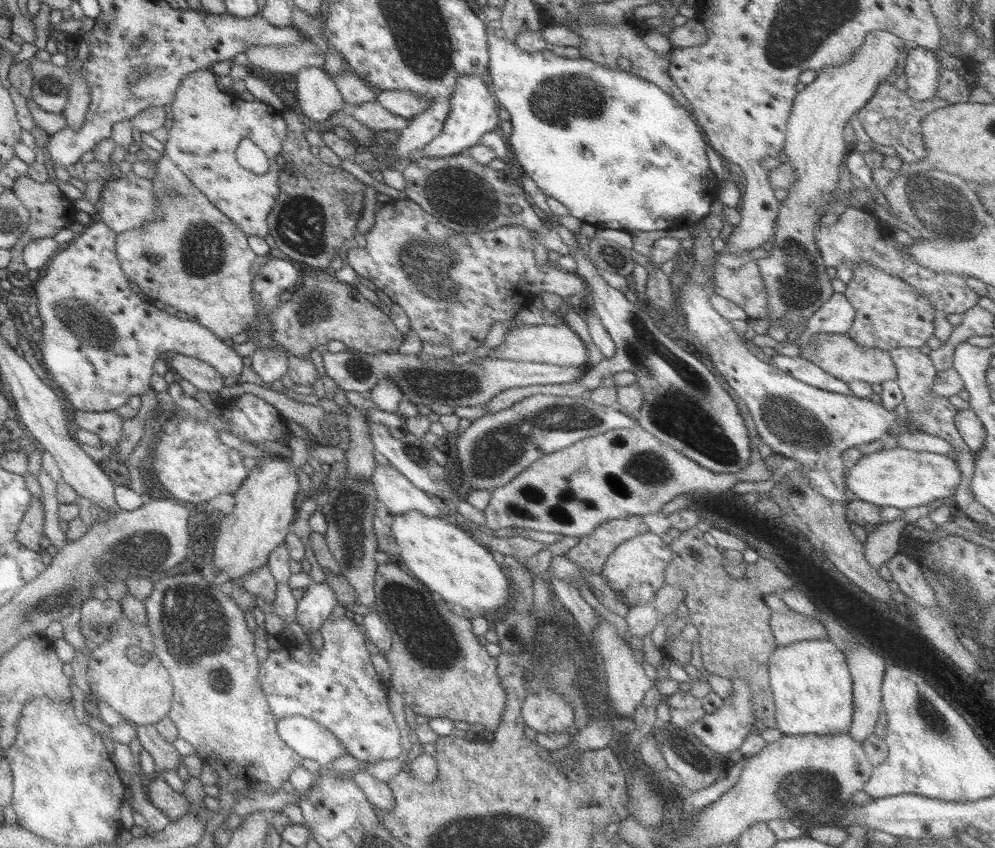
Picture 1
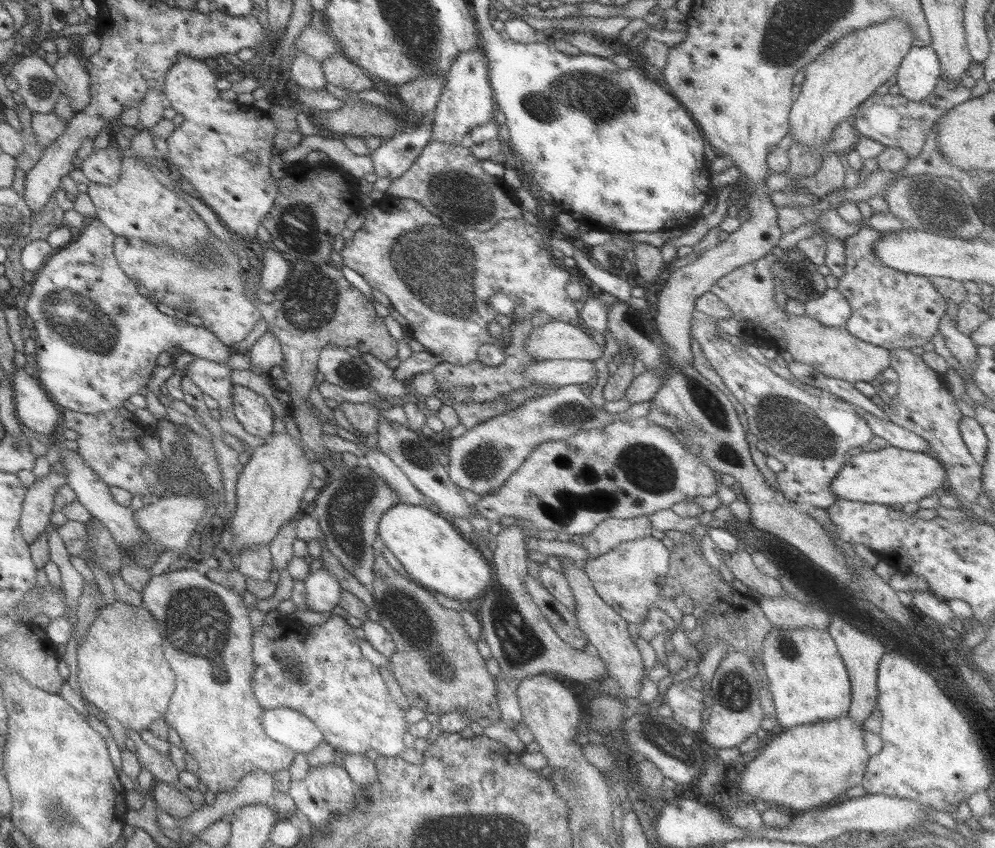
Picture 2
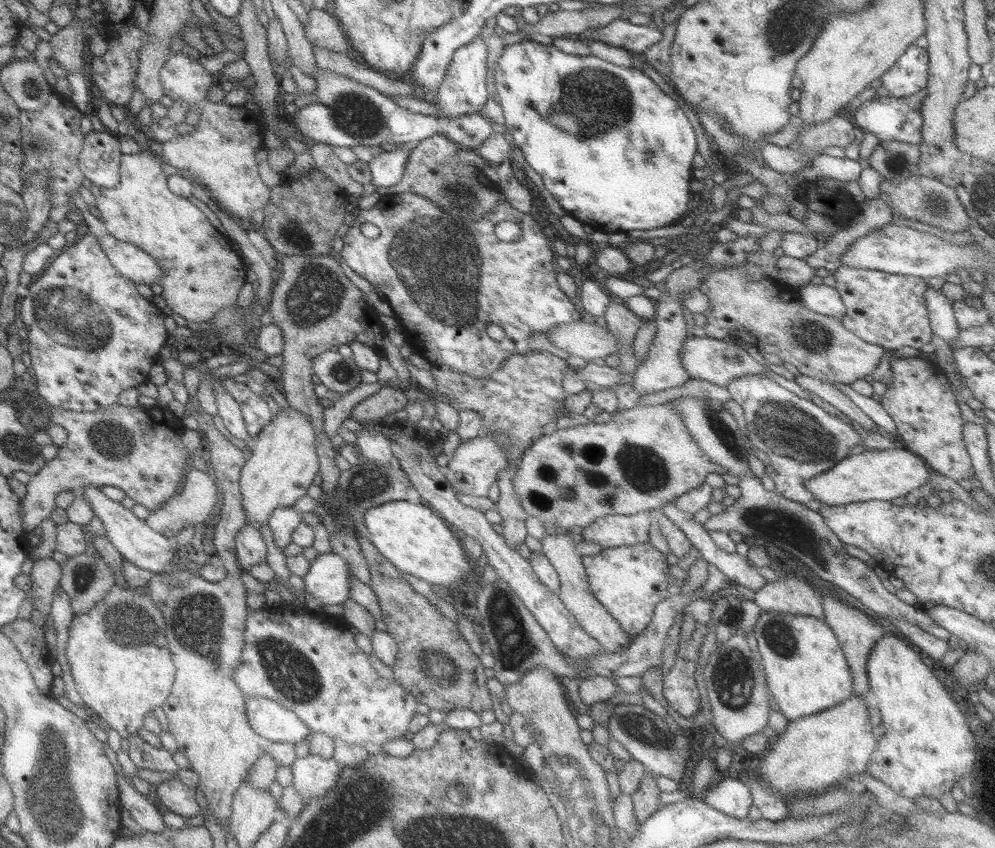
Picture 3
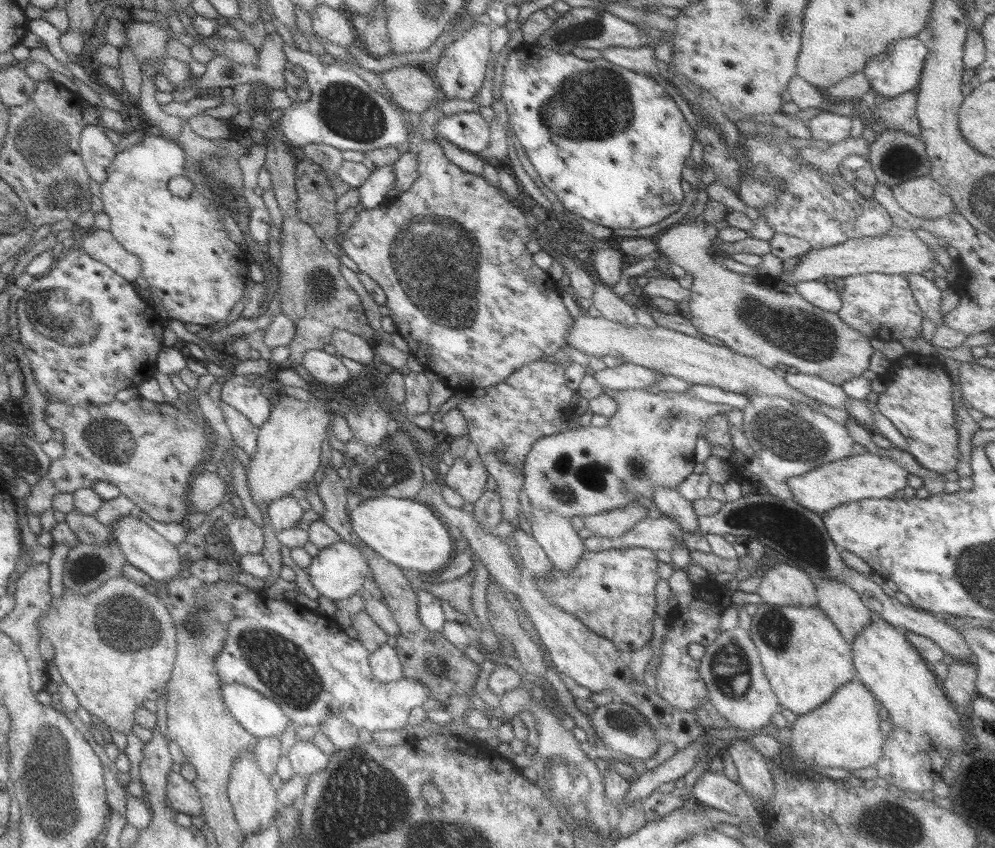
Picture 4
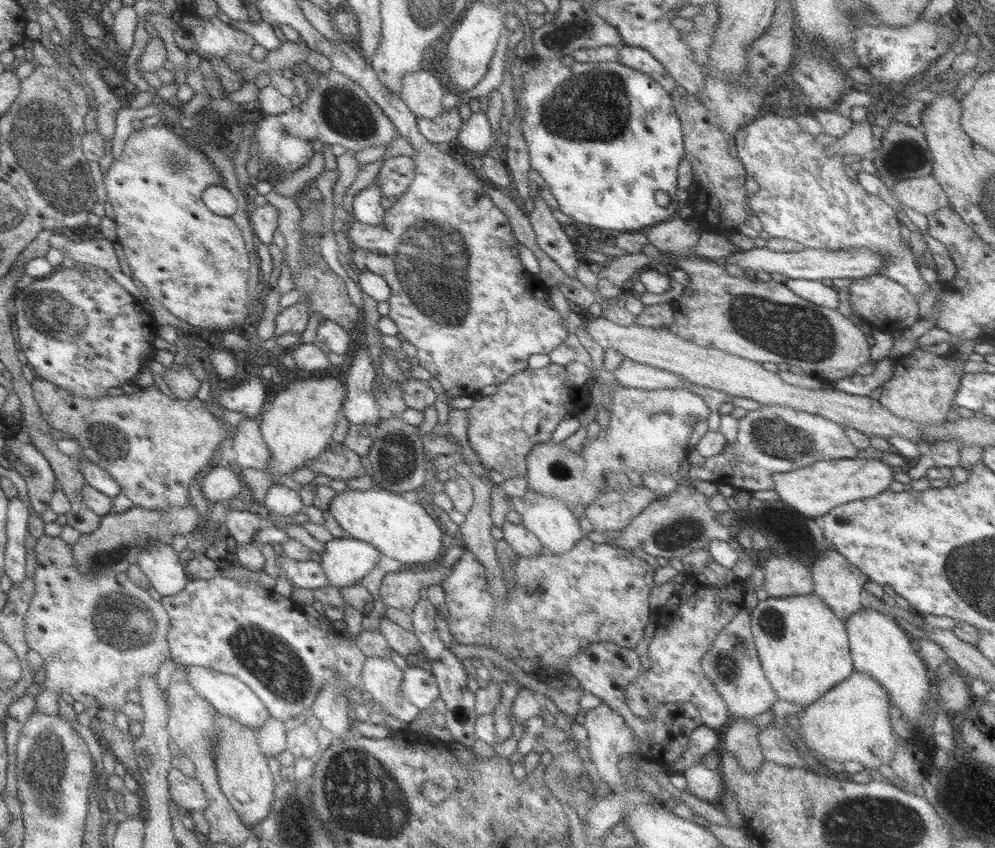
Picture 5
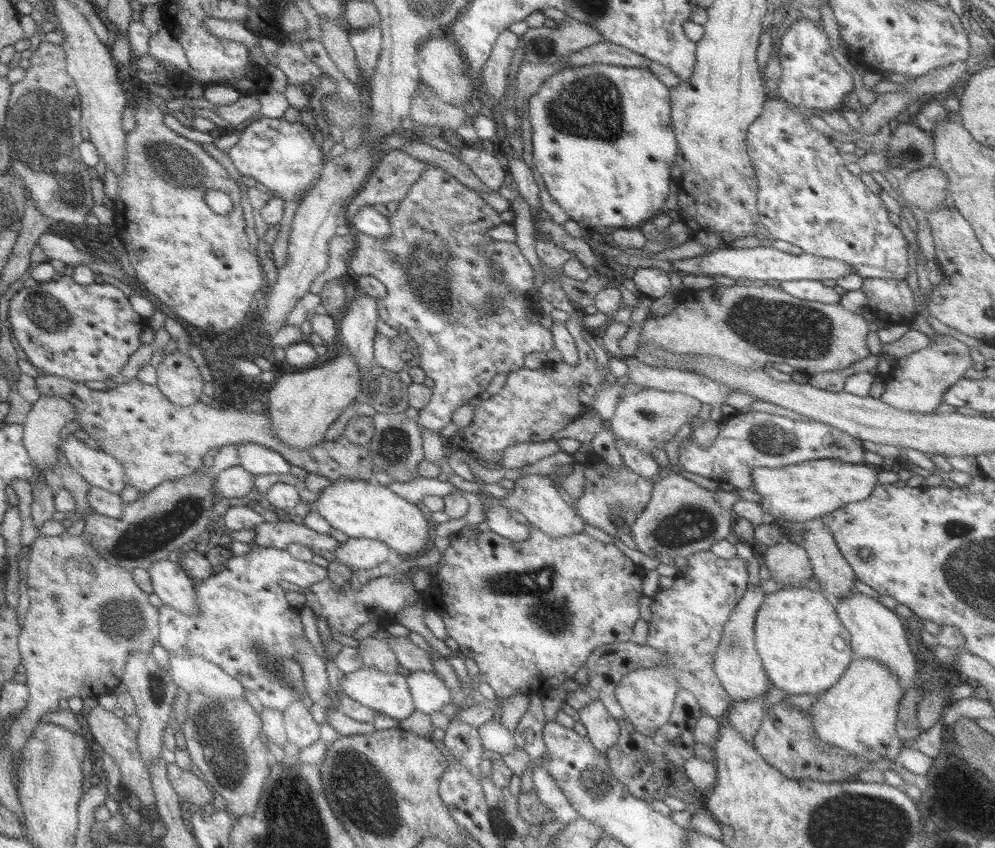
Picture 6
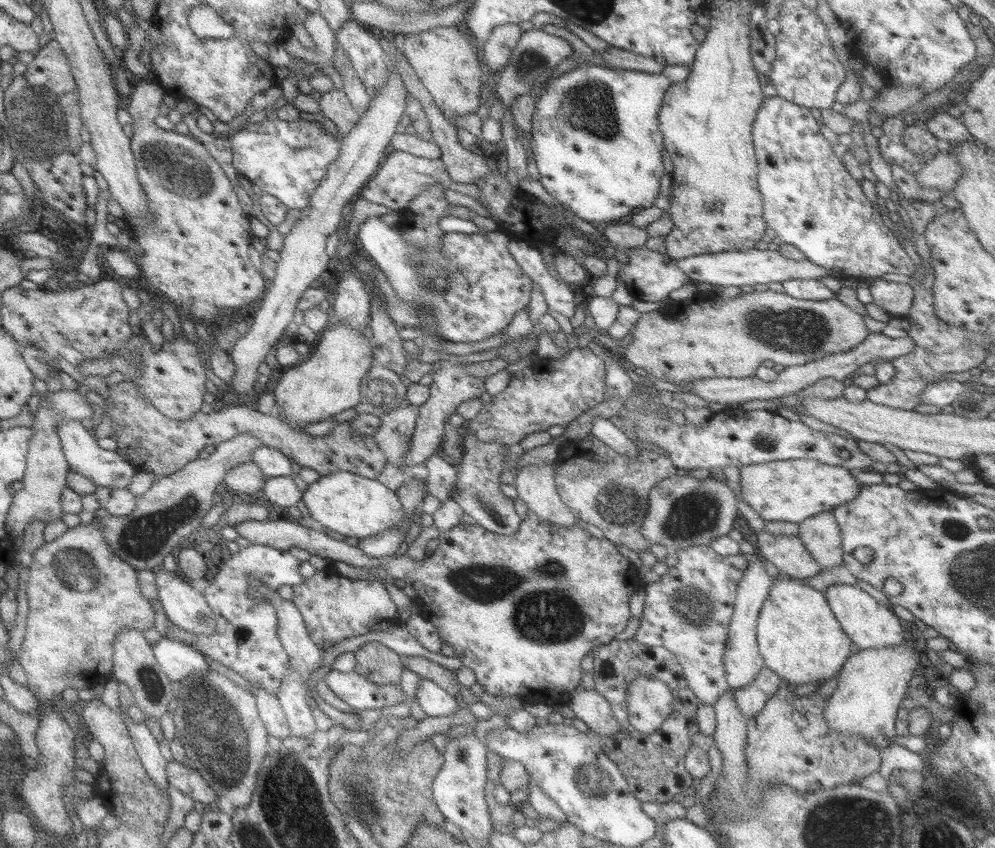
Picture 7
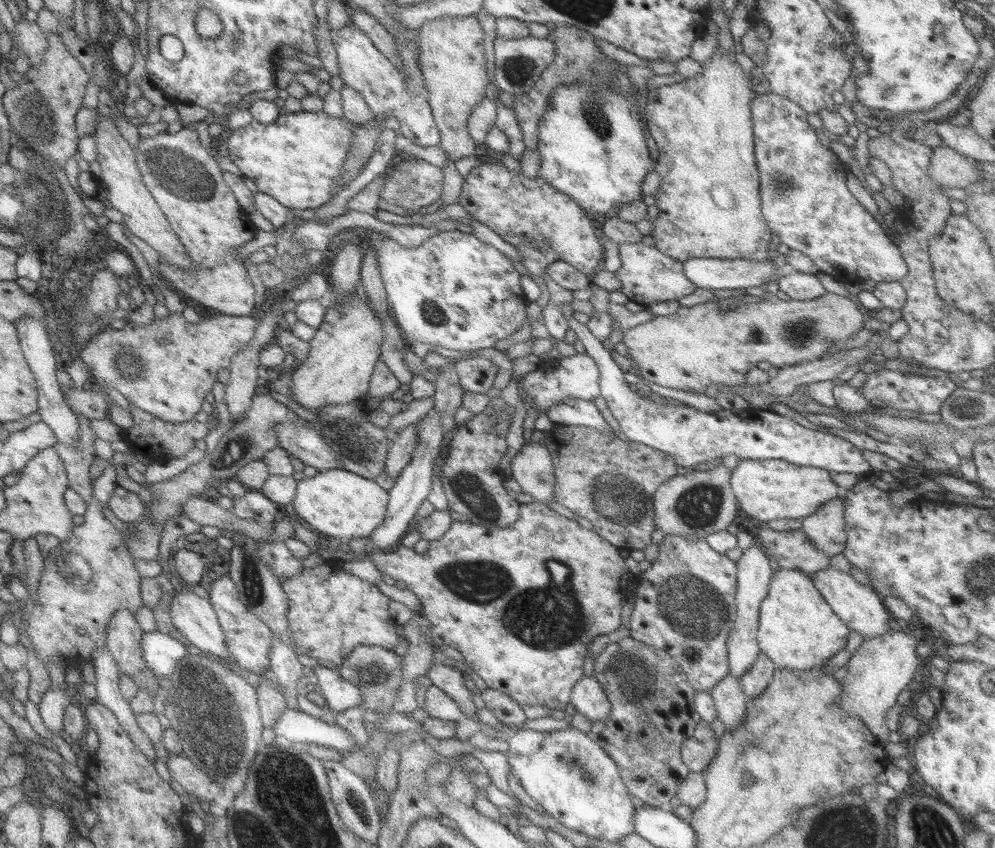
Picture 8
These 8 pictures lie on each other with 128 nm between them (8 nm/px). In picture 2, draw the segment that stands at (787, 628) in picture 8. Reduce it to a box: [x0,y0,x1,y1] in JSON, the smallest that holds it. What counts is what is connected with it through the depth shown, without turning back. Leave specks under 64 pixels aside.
[760,627,850,731]

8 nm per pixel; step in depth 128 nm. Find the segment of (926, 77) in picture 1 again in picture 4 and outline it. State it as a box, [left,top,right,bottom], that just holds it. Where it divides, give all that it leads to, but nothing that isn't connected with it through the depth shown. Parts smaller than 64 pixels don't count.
[862,36,927,99]

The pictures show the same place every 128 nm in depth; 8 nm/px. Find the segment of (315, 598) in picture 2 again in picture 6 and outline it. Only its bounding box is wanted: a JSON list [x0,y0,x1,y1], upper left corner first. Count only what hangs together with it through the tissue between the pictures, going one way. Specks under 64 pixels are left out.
[333,538,391,570]

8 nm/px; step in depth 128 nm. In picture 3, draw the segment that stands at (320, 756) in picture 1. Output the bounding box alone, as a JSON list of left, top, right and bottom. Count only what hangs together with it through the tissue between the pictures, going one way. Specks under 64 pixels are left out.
[245,696,311,745]

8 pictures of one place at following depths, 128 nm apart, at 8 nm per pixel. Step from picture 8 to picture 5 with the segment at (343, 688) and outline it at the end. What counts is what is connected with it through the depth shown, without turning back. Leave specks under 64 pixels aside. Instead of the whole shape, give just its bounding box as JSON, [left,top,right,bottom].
[360,657,418,723]

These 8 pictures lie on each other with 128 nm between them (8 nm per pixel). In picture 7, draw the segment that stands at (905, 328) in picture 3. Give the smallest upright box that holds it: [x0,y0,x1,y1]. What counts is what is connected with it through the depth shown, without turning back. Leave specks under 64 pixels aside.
[867,278,913,318]

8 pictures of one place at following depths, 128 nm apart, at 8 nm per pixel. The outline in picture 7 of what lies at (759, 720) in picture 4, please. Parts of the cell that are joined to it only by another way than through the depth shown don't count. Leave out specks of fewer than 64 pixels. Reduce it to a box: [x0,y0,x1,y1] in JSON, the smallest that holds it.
[722,557,772,692]

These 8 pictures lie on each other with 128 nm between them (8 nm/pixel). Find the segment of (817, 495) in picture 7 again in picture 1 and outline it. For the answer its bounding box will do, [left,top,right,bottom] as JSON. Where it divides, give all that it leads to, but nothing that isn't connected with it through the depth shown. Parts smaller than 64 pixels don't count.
[844,447,960,511]

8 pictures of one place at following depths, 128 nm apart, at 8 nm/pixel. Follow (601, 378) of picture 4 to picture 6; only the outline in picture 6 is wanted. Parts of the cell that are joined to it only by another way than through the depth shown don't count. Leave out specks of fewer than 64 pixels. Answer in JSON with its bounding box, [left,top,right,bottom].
[622,356,737,406]

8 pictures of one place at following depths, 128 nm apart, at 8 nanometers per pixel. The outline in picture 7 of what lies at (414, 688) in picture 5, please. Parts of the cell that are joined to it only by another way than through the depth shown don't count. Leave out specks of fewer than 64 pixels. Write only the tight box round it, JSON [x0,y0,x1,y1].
[414,678,462,717]

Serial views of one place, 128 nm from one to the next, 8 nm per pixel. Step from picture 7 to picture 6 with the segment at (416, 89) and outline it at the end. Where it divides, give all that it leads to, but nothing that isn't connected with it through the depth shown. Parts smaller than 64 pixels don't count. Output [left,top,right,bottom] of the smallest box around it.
[456,144,506,191]

